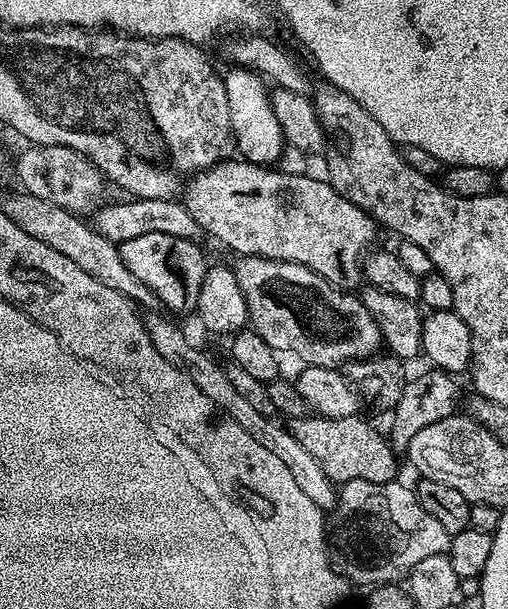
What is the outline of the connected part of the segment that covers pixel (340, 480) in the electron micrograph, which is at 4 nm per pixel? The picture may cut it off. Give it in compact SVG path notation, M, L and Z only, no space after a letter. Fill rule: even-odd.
M307 414L293 421L288 428L289 435L300 442L300 446L312 454L321 470L335 485L341 486L353 480L388 484L398 472L398 460L390 441L369 424L361 415L348 418L328 418Z

